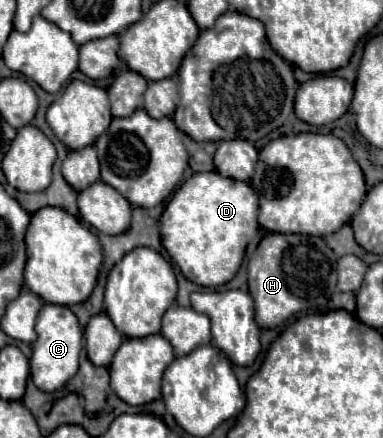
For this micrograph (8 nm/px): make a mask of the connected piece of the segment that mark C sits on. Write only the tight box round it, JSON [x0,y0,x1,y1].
[31,304,83,392]

